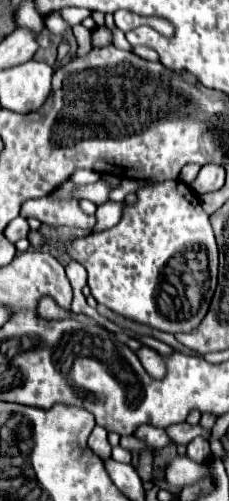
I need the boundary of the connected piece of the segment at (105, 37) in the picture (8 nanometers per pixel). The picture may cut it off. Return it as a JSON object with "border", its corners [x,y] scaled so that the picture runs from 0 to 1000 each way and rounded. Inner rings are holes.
{"border":[[[459,54],[406,58],[406,94],[459,94],[485,86],[485,66]]]}

